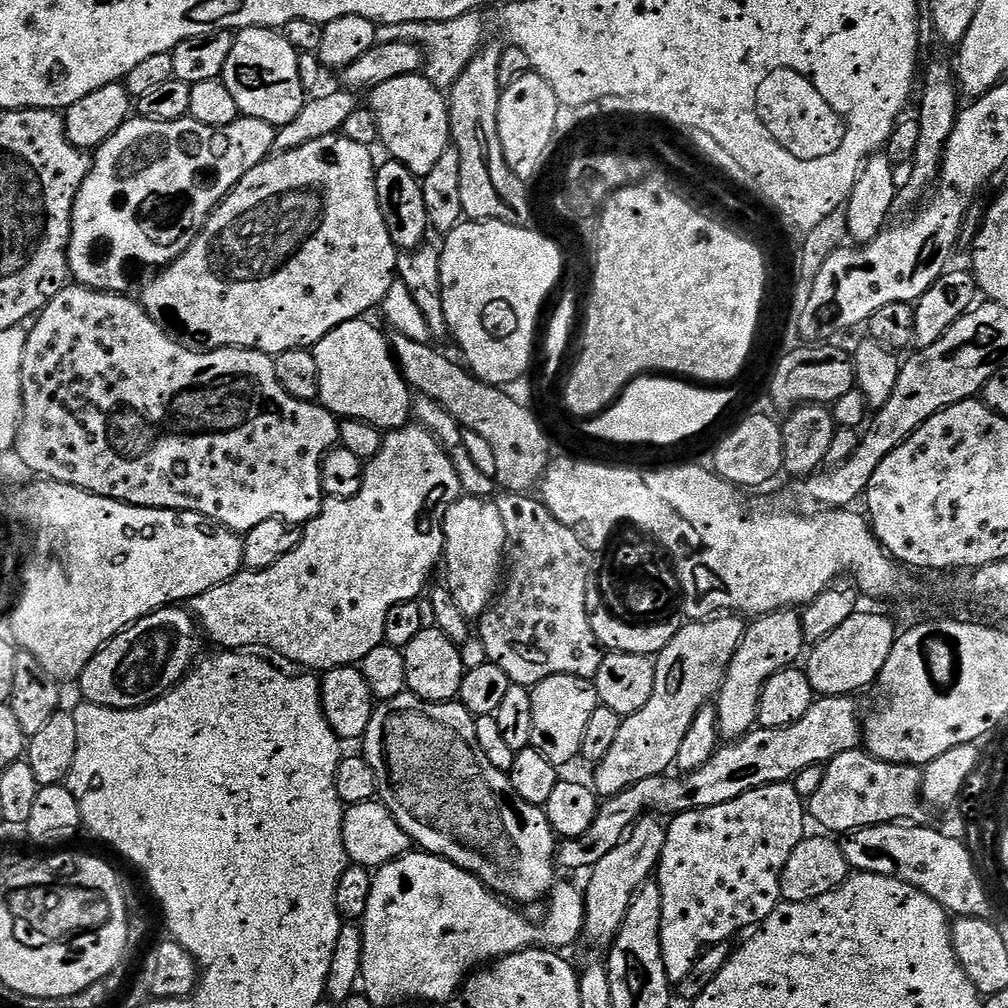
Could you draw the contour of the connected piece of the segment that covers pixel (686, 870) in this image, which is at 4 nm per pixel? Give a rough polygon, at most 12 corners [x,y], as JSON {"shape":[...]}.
{"shape":[[795,783],[730,805],[700,844],[669,843],[654,878],[679,982],[755,929],[806,835]]}

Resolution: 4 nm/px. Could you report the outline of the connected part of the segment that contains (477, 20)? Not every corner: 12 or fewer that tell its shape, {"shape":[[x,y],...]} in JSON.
{"shape":[[475,11],[438,23],[385,24],[388,40],[414,41],[424,74],[448,90],[485,43]]}

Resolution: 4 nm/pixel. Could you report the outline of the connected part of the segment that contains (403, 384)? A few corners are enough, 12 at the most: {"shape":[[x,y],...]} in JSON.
{"shape":[[361,318],[311,349],[337,418],[402,428],[414,392]]}

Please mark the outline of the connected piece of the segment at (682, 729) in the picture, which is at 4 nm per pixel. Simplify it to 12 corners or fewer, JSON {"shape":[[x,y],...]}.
{"shape":[[739,615],[685,624],[654,694],[621,719],[594,788],[667,773],[744,637]]}

